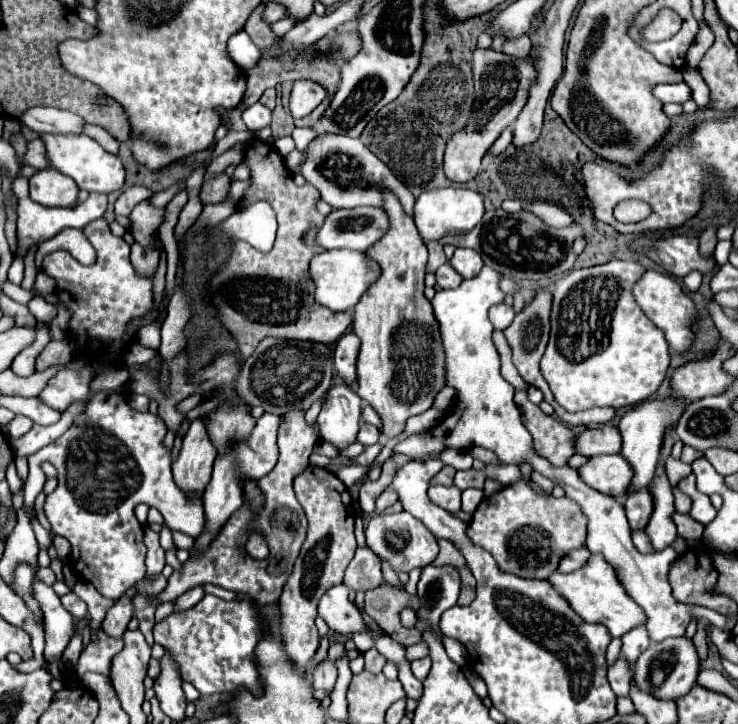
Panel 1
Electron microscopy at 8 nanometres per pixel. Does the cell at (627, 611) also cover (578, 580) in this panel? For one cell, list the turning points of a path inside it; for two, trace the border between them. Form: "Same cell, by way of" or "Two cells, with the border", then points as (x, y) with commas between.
Same cell, by way of (616, 597)

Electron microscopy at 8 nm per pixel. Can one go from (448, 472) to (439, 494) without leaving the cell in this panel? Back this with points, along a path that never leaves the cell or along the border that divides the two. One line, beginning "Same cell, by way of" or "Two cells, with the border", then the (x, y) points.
Two cells, with the border (430, 486), (438, 484), (453, 486), (454, 484)

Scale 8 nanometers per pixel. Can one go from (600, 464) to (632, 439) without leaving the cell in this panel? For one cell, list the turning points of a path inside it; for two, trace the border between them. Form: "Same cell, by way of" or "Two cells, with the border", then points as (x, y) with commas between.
Two cells, with the border (619, 454), (621, 457), (625, 458), (625, 461), (629, 463), (630, 468), (633, 470), (633, 478), (630, 478), (629, 486), (626, 486), (626, 496)

